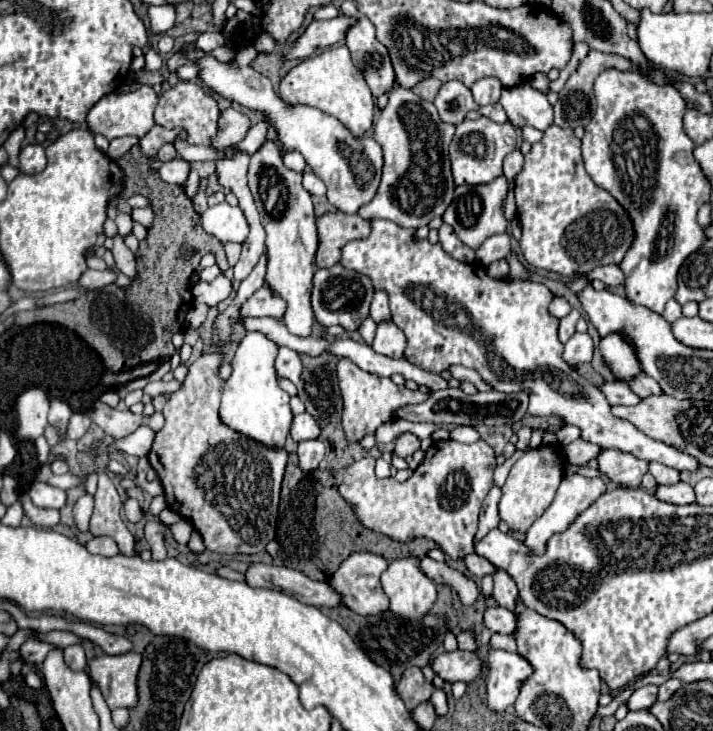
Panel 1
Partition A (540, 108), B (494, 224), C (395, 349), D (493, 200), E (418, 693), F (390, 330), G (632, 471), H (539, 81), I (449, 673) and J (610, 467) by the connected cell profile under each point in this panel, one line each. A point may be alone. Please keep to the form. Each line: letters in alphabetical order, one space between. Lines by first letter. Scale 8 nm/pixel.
A
B D
C F
E
G J
H
I

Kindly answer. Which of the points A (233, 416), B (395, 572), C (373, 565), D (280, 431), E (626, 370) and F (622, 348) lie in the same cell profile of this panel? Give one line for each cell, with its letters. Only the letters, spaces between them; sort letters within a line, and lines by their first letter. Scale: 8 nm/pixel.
A D
B
C
E F

